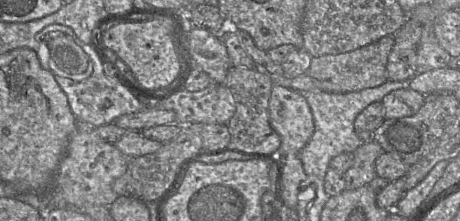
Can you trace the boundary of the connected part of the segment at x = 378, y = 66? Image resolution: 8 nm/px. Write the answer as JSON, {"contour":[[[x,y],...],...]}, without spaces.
{"contour":[[[387,35],[376,42],[350,52],[312,57],[306,74],[320,80],[320,90],[324,92],[348,93],[374,88],[388,80],[386,65],[393,45],[394,37]]]}

